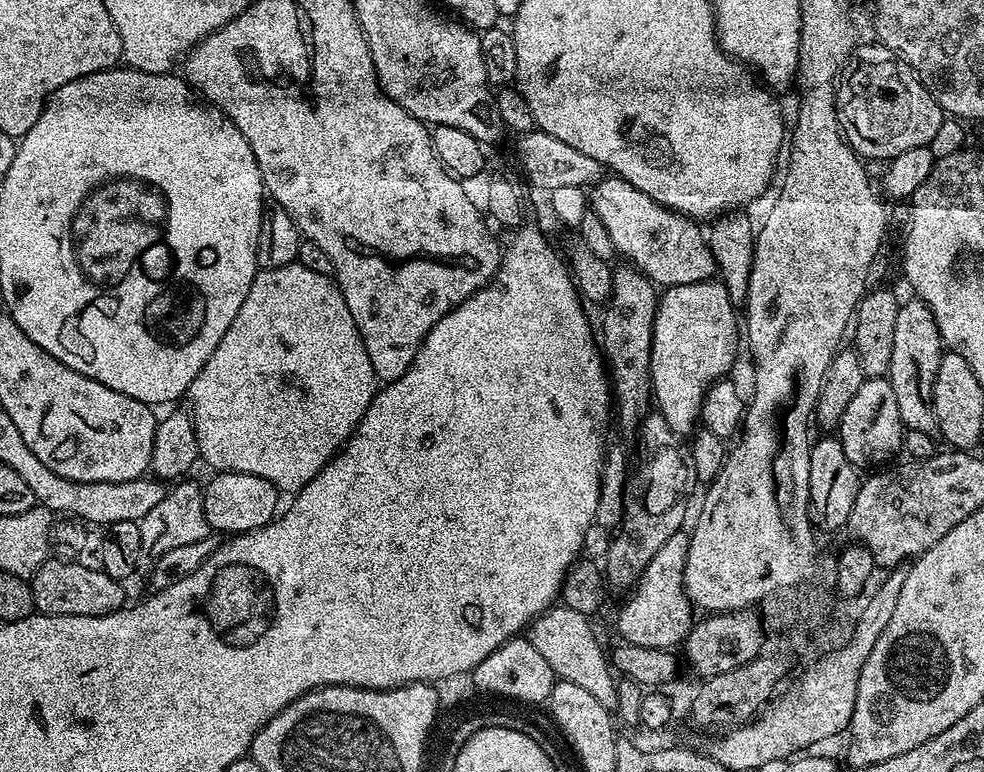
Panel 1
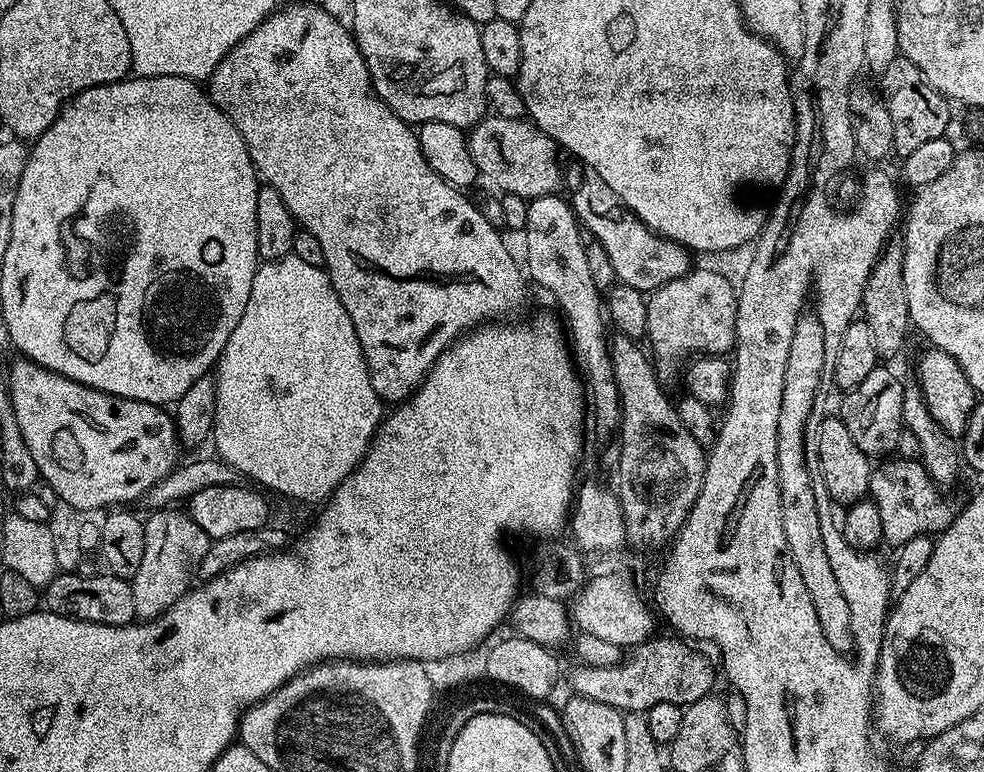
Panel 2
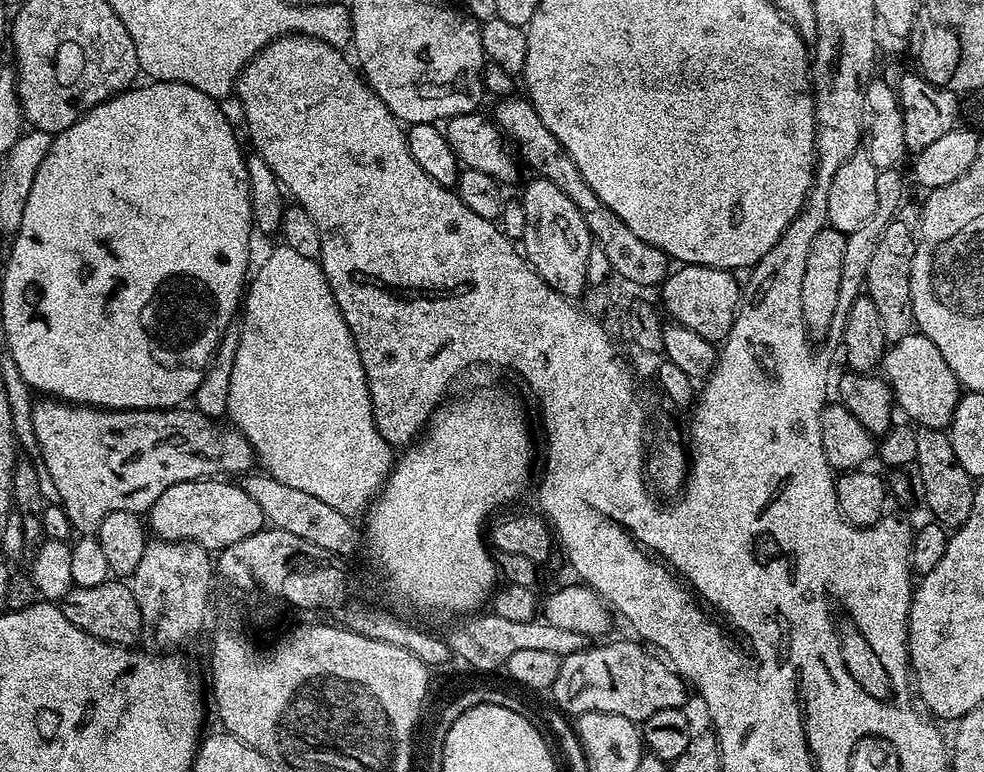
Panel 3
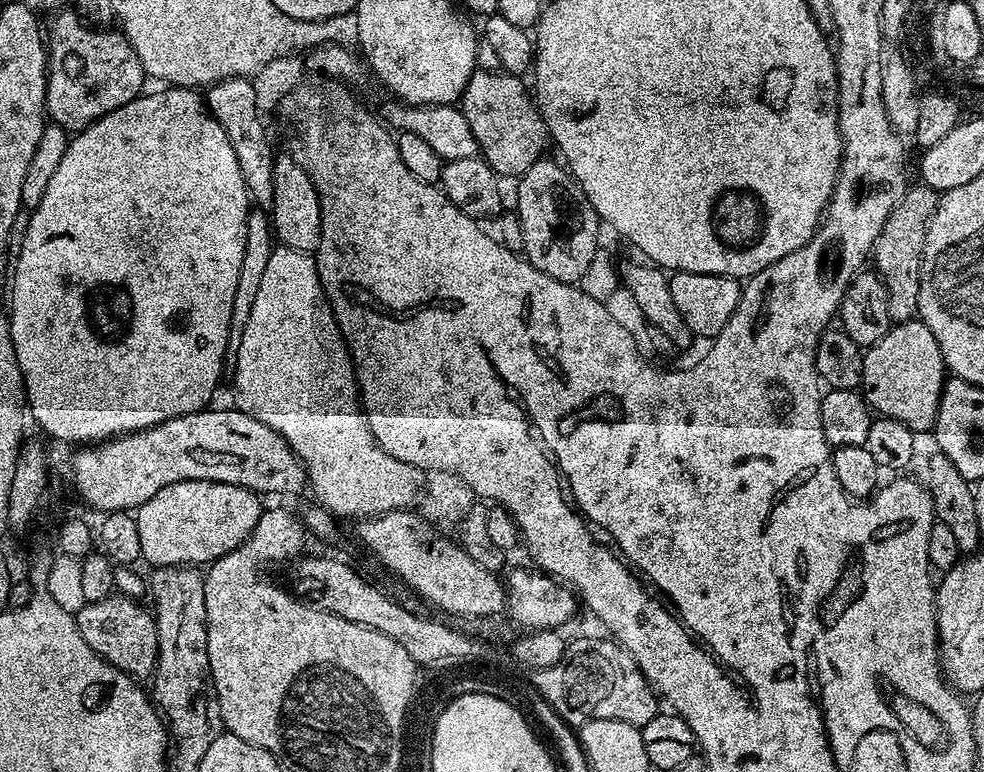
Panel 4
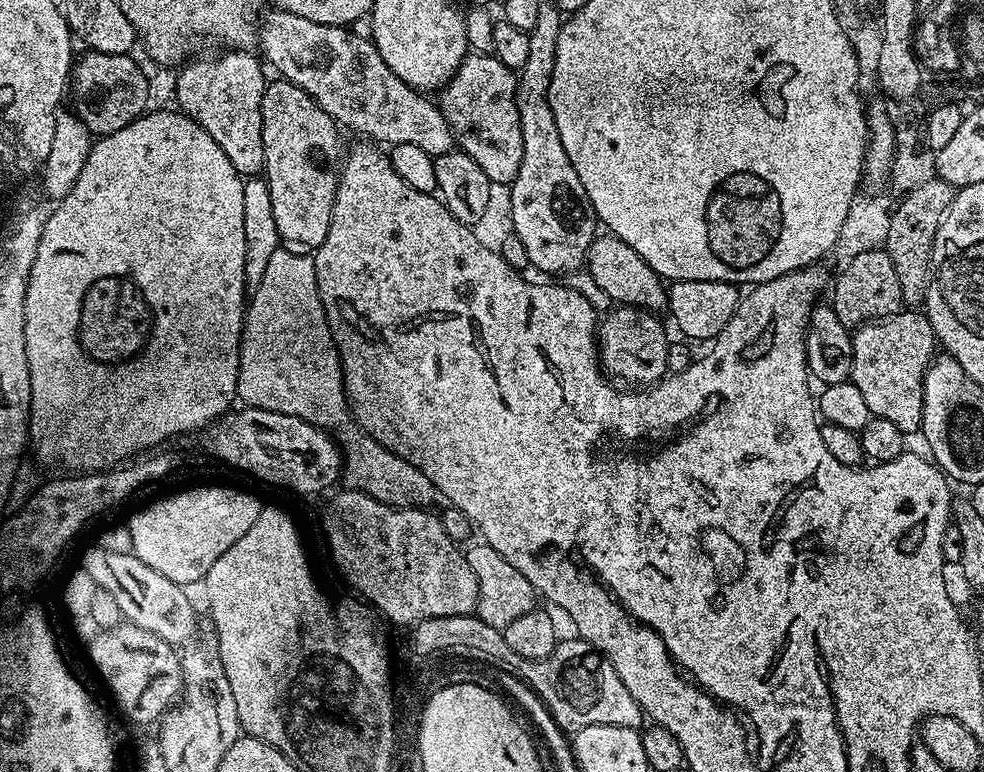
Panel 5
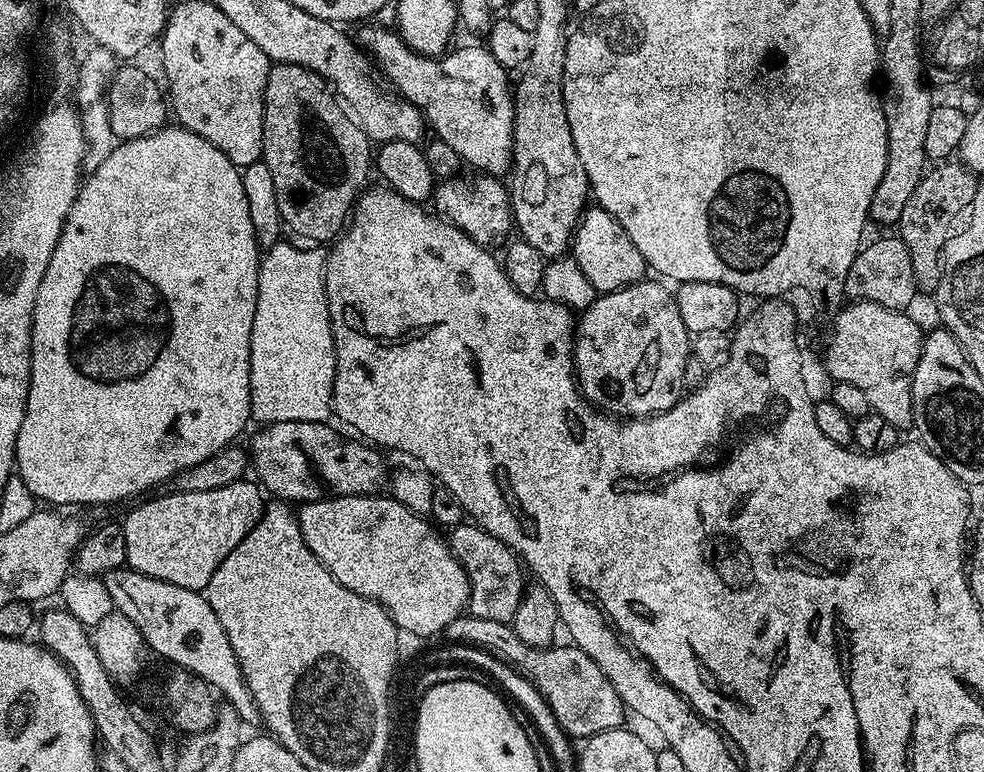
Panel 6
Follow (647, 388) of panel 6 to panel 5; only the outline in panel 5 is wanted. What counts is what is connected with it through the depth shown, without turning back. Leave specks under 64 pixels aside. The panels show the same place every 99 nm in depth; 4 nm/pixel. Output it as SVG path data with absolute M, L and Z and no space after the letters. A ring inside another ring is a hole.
M620 306L609 311L599 321L598 355L607 371L617 376L617 381L625 380L628 386L649 386L665 377L668 372L667 350L670 338L664 333L664 324L660 318L657 313L643 308Z

